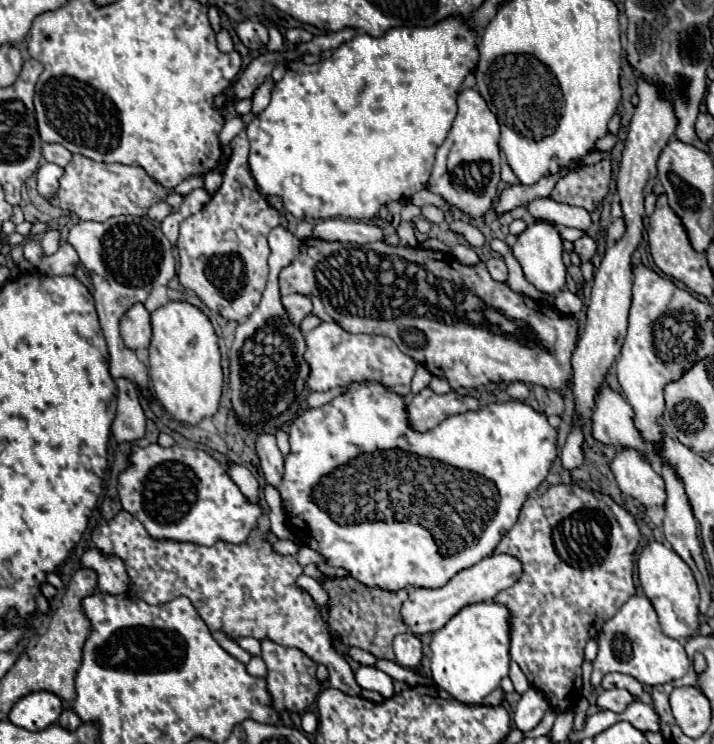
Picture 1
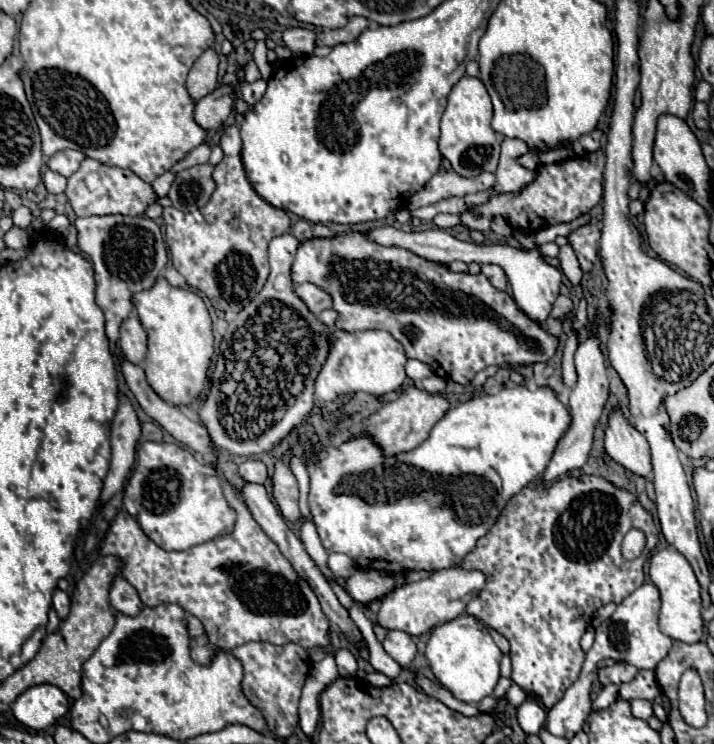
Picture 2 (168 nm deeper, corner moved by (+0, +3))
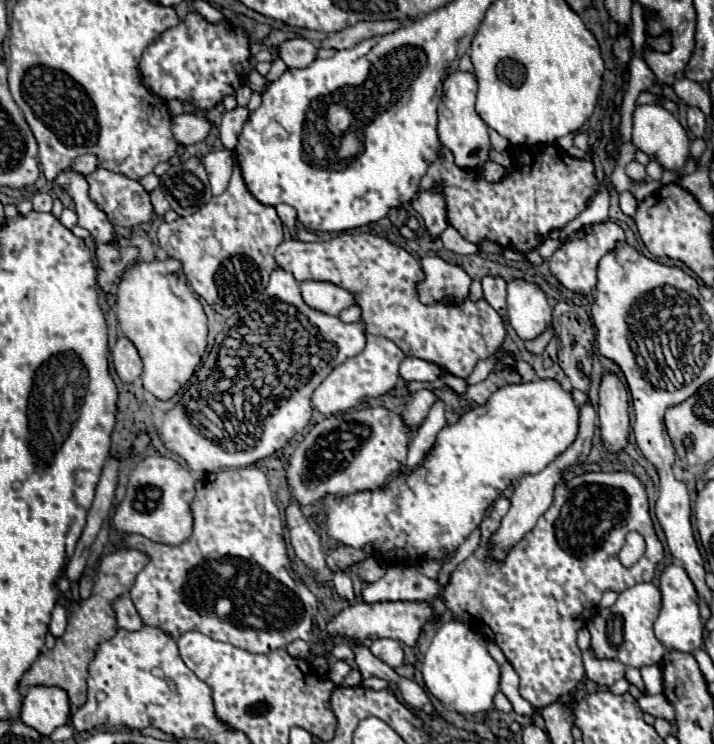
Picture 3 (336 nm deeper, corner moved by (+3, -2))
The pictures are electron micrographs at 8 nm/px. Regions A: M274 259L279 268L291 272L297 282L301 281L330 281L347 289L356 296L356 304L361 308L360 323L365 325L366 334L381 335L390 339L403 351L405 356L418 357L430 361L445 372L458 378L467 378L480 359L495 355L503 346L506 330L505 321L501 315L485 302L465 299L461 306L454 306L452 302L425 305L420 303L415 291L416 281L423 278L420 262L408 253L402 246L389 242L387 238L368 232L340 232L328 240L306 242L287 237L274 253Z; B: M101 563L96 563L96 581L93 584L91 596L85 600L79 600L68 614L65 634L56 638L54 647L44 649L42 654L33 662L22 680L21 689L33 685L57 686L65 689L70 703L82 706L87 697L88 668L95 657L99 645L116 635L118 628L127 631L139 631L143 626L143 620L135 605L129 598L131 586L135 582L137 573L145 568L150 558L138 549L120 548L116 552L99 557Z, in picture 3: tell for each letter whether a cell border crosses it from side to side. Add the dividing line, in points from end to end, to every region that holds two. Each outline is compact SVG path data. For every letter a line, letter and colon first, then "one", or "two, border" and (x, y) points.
A: one
B: two, border (127, 596), (119, 596), (111, 603), (118, 627)

